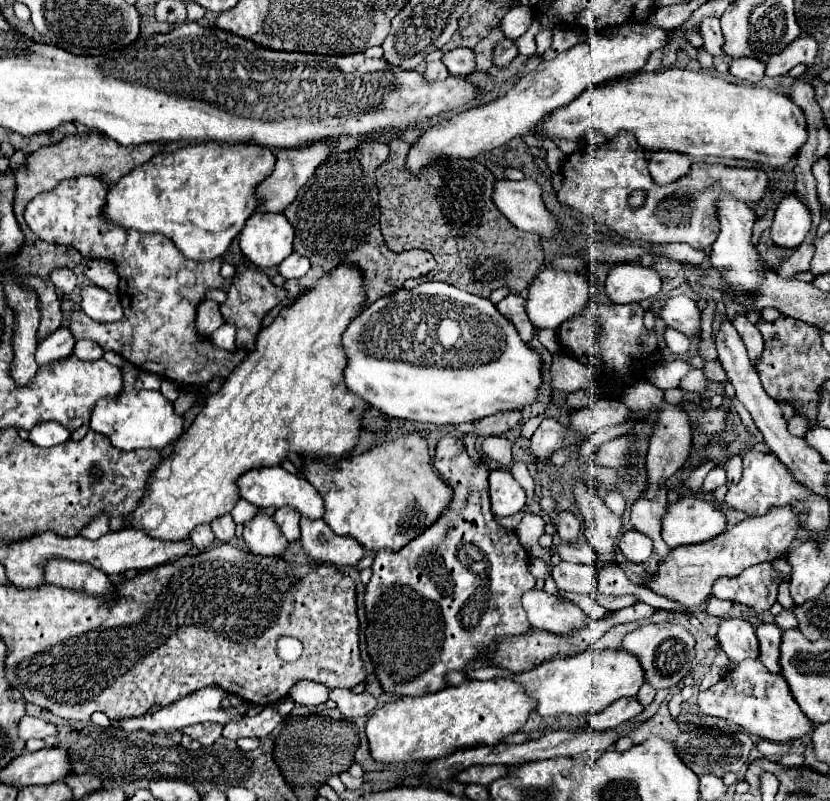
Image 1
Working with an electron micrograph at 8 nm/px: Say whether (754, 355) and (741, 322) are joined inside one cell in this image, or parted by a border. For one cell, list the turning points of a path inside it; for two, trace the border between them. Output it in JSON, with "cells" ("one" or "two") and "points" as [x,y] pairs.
{"cells":"one","points":[[747,338]]}

